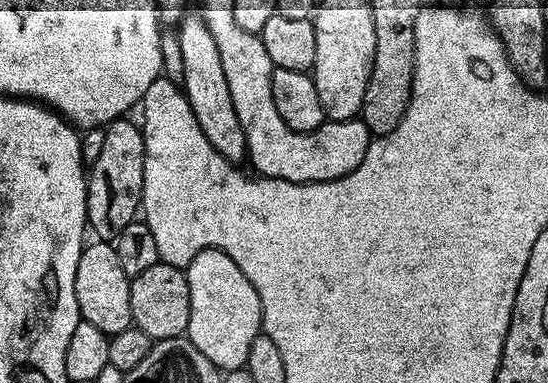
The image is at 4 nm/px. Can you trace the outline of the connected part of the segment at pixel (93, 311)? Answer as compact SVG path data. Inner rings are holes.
M109 242L86 243L81 250L79 266L75 270L75 298L79 302L82 320L99 326L107 335L114 336L131 327L131 277L119 266L117 249Z

